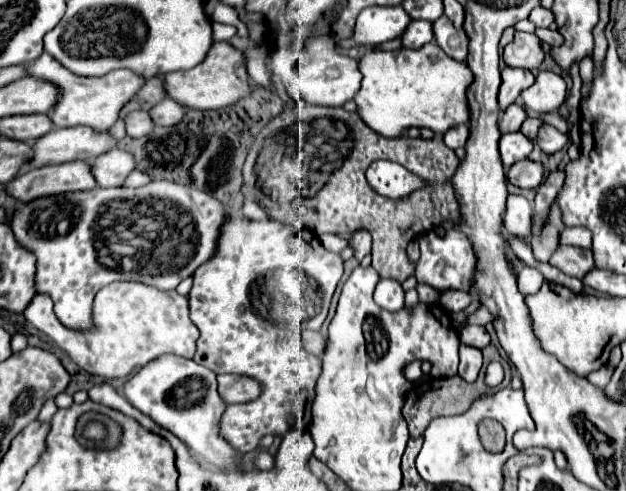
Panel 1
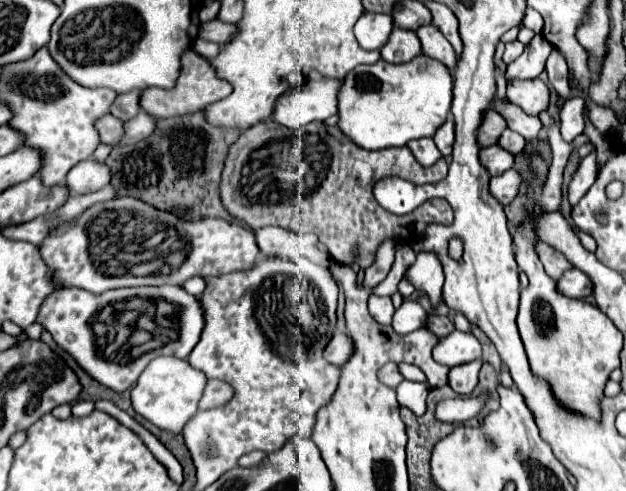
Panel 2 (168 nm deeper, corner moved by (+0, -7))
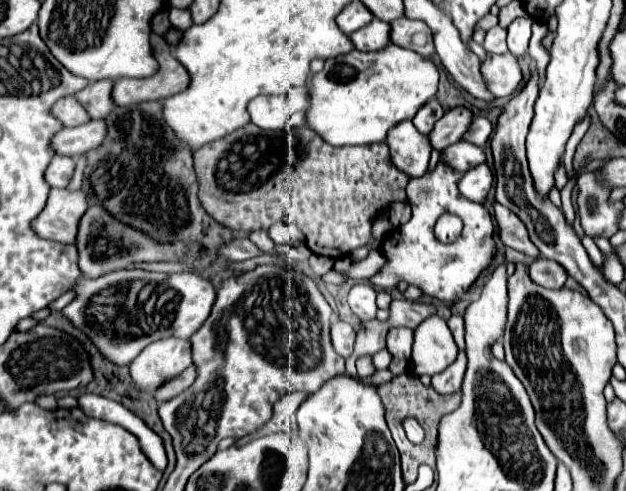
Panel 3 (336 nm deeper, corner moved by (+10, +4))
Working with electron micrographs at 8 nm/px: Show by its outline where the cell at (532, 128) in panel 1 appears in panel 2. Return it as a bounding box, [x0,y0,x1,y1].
[499,130,525,154]

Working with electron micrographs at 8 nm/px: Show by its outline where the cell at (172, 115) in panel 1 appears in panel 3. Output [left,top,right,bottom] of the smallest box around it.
[53,121,107,157]

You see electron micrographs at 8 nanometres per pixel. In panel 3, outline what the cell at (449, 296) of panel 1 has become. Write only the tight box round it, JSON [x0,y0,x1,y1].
[447,315,465,349]

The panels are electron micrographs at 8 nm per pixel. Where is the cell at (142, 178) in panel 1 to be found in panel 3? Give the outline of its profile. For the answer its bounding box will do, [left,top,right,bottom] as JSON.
[33,189,87,243]

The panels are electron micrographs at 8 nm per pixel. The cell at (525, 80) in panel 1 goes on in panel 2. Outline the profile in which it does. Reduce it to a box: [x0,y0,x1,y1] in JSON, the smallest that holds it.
[507,34,553,80]

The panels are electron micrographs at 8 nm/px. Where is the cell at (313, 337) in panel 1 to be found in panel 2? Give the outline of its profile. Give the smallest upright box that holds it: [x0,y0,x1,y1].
[323,332,353,366]

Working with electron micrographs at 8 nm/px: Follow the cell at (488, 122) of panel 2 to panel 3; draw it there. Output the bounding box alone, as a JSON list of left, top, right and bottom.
[429,107,473,149]

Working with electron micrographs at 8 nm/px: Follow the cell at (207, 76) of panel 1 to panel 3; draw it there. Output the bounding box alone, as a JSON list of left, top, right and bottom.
[111,35,189,107]

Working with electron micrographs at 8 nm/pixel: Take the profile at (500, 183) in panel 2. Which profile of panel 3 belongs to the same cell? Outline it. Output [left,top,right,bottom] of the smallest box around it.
[459,163,493,203]

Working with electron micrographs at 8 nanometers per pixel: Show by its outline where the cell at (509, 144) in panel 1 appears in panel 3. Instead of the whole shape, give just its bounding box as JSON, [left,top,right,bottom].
[441,141,485,173]

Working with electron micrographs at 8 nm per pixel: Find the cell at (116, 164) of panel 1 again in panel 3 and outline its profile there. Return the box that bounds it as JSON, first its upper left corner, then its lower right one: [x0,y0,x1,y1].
[45,157,75,187]

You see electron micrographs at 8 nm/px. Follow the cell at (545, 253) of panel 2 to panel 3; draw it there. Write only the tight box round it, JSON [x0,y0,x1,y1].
[493,201,539,257]

